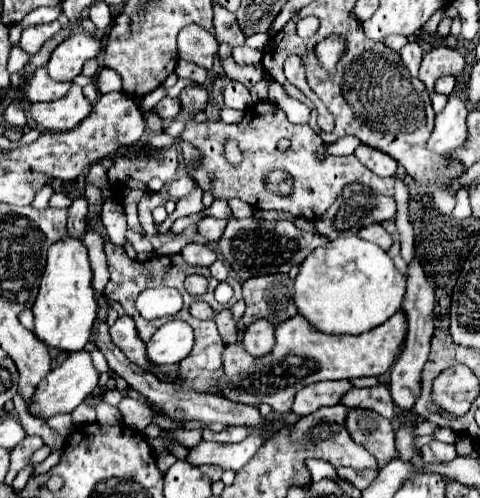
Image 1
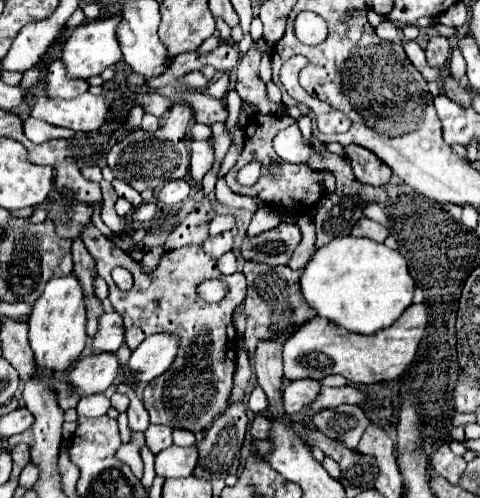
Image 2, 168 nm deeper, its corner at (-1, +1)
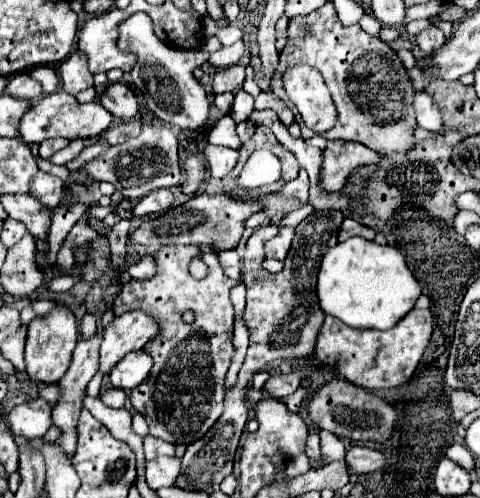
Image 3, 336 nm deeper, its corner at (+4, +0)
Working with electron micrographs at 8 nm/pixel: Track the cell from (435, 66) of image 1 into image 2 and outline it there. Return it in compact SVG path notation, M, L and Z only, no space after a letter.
M434 35L426 47L426 59L432 67L442 67L450 57L450 41L442 35Z

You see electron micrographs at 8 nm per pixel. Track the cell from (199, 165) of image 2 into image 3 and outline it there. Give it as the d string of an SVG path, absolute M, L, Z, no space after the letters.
M205 144L205 148L203 148L205 166L213 178L223 178L237 164L237 158L239 158L239 152L225 148L225 146Z

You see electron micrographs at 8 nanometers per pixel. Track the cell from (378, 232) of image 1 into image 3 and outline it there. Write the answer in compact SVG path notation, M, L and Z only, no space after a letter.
M345 218L343 224L341 224L341 230L339 230L339 242L345 242L351 236L361 236L365 240L375 240L375 234L377 232L373 228L363 226L357 220L353 220L353 218Z

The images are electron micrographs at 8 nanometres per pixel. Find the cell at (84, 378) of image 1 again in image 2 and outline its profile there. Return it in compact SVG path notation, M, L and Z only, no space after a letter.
M100 353L90 355L74 363L74 367L68 371L70 385L74 393L80 393L82 397L92 393L104 393L118 375L120 361L116 353Z

